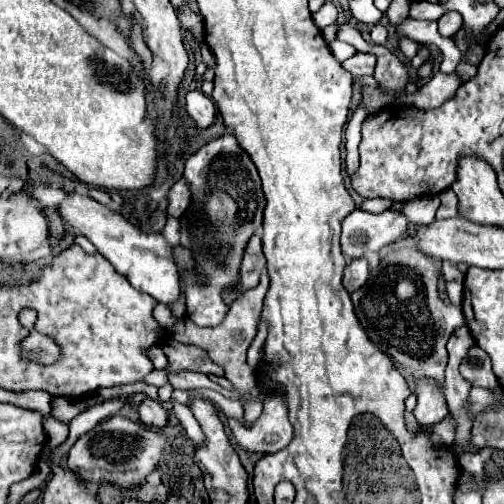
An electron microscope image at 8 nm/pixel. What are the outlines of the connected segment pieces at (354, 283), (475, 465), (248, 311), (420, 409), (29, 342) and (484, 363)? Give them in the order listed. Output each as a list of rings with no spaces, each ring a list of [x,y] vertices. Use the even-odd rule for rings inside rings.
[[[354,258],[350,264],[344,268],[344,288],[348,292],[358,290],[368,278],[368,262],[366,258]]]
[[[482,448],[482,454],[464,454],[460,458],[461,468],[472,474],[484,472],[484,460],[492,456],[492,450],[490,448]]]
[[[262,274],[260,284],[248,292],[244,292],[238,302],[234,302],[226,314],[226,318],[214,326],[214,328],[200,328],[190,318],[182,318],[182,322],[174,322],[170,318],[170,310],[166,310],[166,304],[158,304],[154,310],[154,318],[162,322],[162,326],[170,326],[170,336],[182,344],[196,344],[206,350],[209,358],[224,368],[225,377],[233,384],[234,390],[222,390],[222,394],[230,400],[240,400],[246,392],[250,392],[256,386],[256,371],[246,364],[246,353],[250,348],[250,342],[256,336],[256,328],[260,322],[262,312],[262,300],[268,292],[268,276]]]
[[[418,382],[416,396],[418,404],[412,414],[422,426],[434,426],[446,418],[448,406],[444,400],[444,390],[440,386],[434,386],[434,382]]]
[[[30,332],[30,336],[22,342],[22,358],[32,358],[32,362],[54,364],[60,358],[58,344],[38,332]]]
[[[470,348],[468,350],[468,356],[462,362],[460,372],[472,386],[482,386],[482,388],[488,388],[488,390],[498,386],[498,380],[492,372],[492,366],[490,366],[490,358],[480,348]]]

